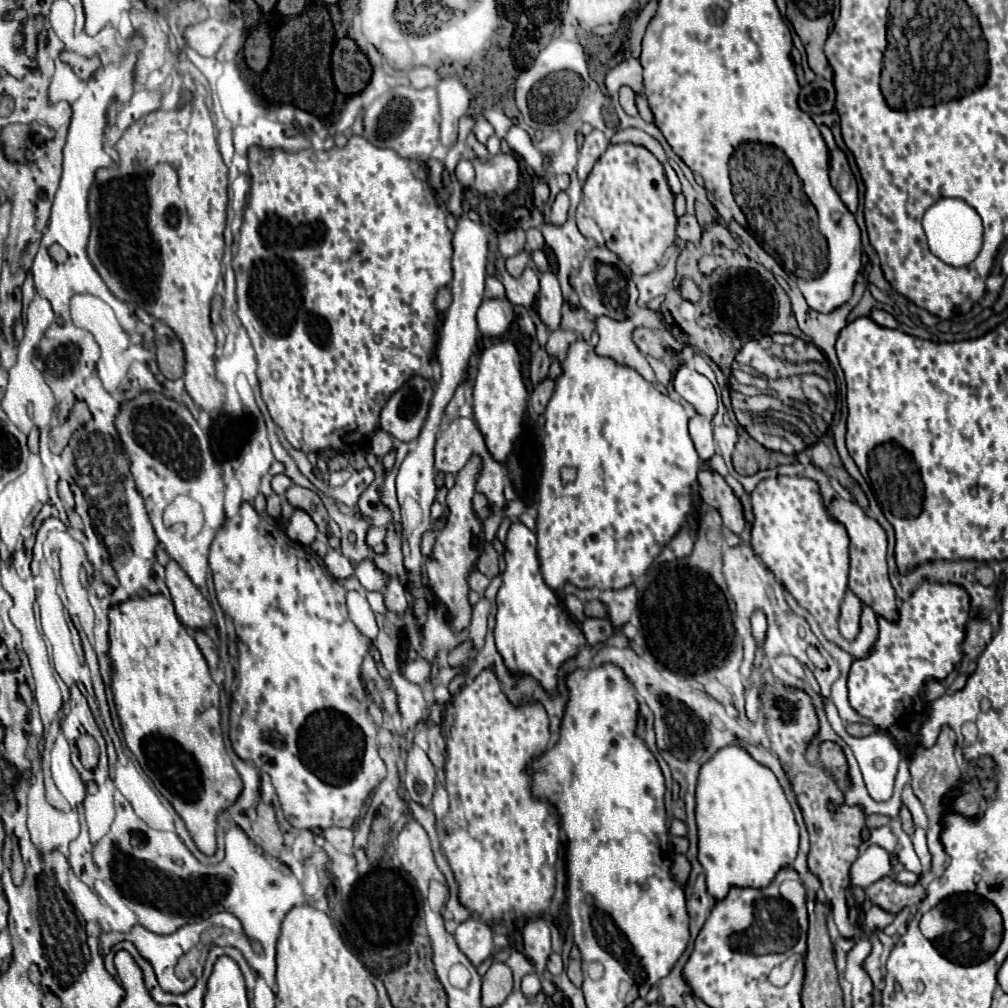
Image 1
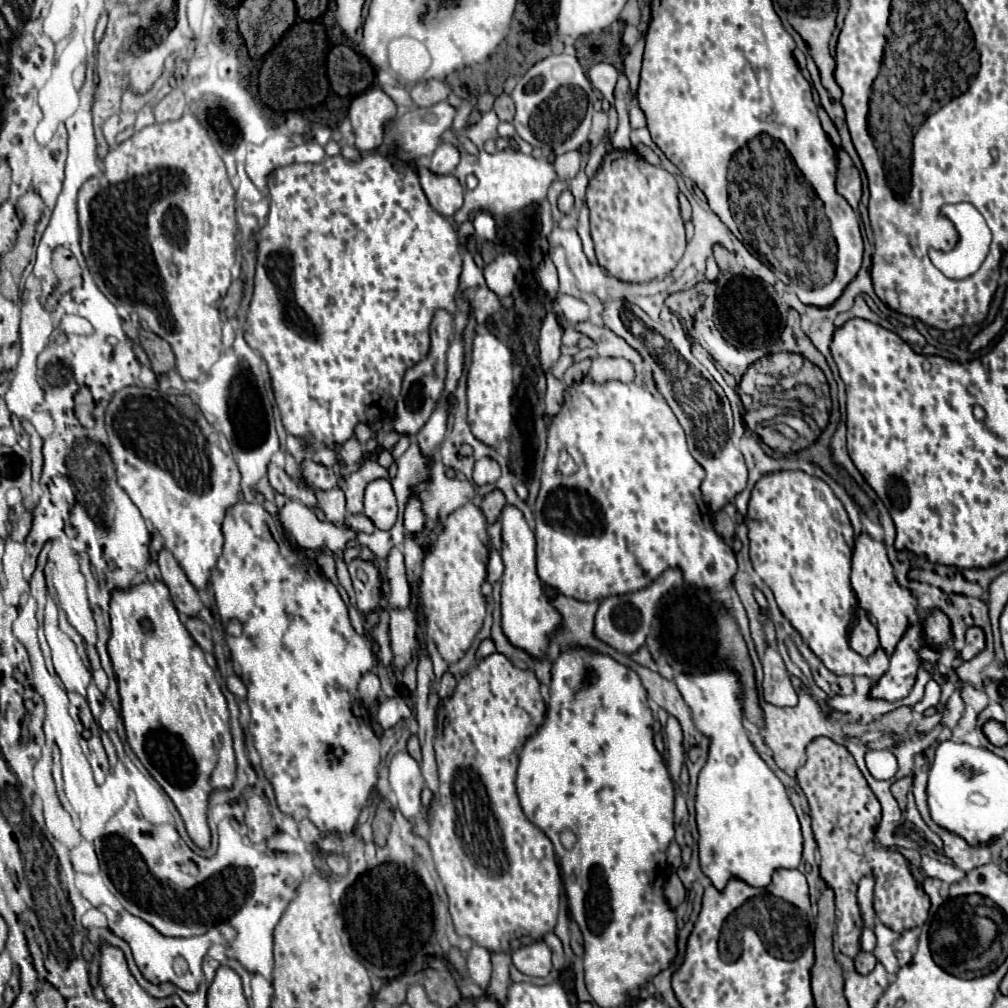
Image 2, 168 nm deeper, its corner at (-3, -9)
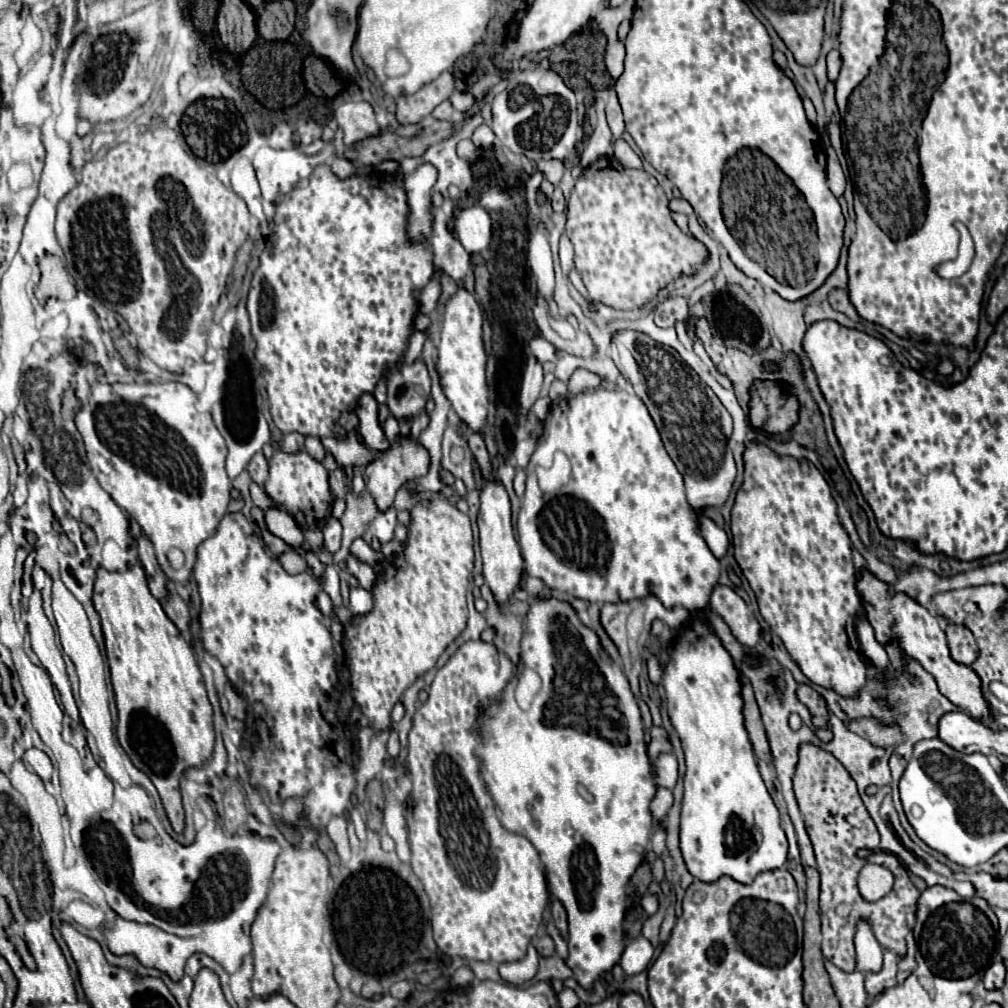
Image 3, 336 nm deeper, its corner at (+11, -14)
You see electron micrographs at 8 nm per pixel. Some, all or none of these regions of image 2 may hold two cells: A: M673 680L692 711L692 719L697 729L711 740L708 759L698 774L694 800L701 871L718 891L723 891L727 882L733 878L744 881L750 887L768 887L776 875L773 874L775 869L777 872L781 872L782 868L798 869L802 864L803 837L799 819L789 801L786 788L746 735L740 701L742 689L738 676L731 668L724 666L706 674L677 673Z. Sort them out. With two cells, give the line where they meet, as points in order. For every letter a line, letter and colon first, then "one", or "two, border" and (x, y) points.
A: one

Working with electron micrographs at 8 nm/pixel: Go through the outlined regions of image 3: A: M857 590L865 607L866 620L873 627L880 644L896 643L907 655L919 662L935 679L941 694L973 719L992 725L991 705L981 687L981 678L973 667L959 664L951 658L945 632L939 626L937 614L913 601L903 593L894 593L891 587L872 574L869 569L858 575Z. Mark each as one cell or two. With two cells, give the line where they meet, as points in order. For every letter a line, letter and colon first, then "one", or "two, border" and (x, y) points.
A: one

